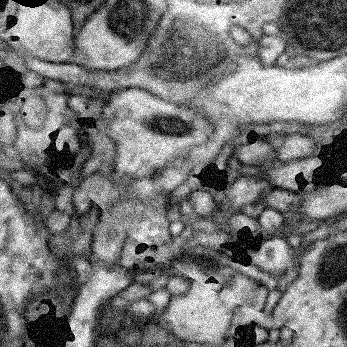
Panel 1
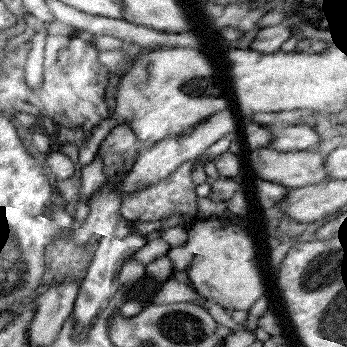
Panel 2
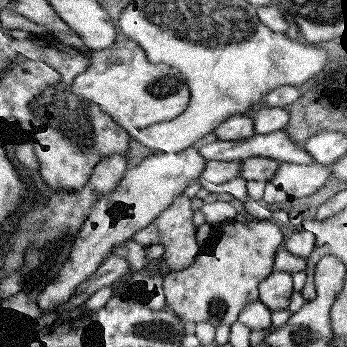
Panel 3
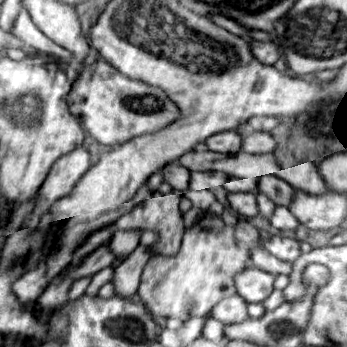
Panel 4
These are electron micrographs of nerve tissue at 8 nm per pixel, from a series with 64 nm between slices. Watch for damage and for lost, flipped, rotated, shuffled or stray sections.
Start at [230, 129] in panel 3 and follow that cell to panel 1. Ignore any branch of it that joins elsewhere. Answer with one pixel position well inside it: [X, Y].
[259, 152]

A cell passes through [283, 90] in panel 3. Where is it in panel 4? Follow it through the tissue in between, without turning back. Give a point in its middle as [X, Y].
[263, 124]

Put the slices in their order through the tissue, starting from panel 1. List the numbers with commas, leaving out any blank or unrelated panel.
1, 2, 4, 3

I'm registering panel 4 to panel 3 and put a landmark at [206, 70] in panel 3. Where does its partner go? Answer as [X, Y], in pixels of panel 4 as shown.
[189, 92]

